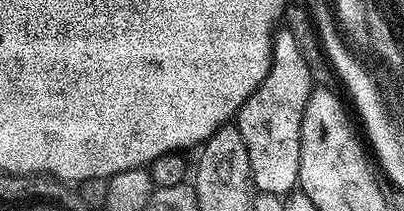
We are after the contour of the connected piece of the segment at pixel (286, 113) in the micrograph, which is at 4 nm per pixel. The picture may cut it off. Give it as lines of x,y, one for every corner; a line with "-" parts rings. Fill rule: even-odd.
279,28
274,35
268,75
264,75
260,87
248,95
236,114
238,130
244,135
244,147
248,147
250,180
259,194
286,195
298,185
302,120
304,107
308,107
310,93
316,87
313,75
294,36
286,28

